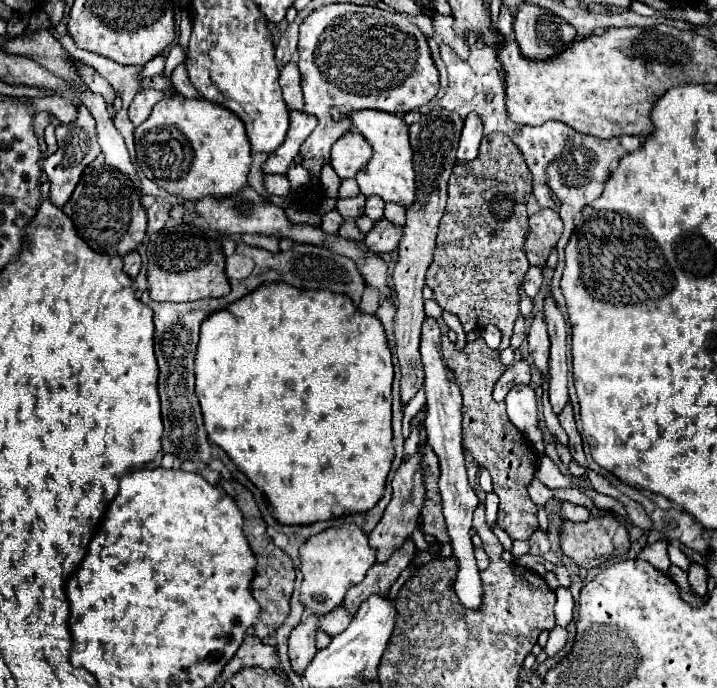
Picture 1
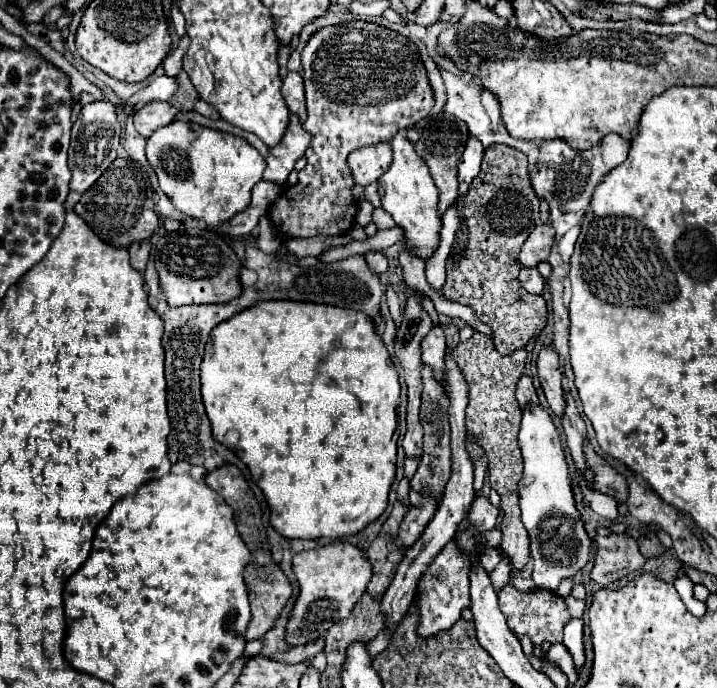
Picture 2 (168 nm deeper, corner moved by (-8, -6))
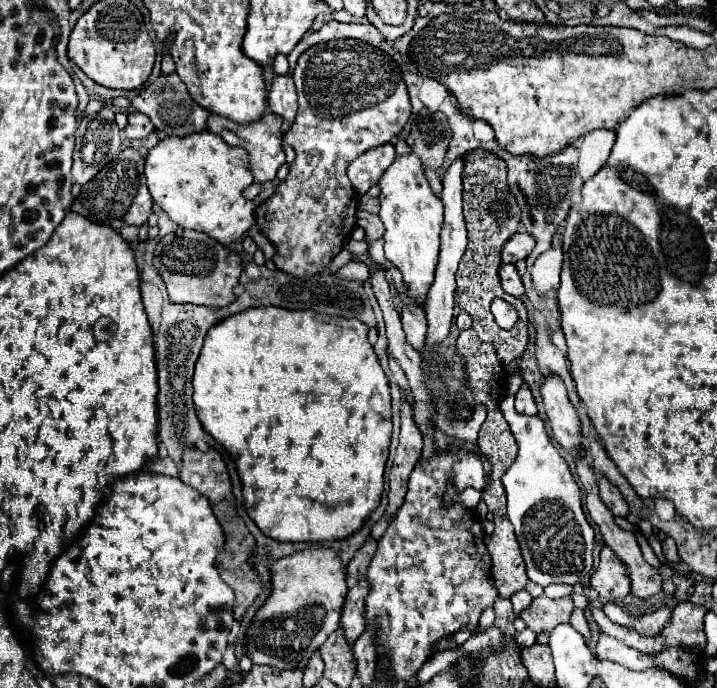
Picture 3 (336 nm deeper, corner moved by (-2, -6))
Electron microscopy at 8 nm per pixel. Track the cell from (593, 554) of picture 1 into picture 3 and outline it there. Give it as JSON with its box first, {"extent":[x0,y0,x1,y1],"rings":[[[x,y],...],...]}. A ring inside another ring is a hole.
{"extent":[590,544,630,600],"rings":[[[602,544],[600,564],[590,576],[590,586],[606,600],[620,600],[630,592],[628,568],[606,544]]]}

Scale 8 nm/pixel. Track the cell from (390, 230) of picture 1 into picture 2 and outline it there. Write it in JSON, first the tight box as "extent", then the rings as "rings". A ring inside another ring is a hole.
{"extent":[366,252,388,274],"rings":[[[368,252],[366,254],[366,264],[374,274],[382,274],[388,270],[388,258],[382,252]]]}

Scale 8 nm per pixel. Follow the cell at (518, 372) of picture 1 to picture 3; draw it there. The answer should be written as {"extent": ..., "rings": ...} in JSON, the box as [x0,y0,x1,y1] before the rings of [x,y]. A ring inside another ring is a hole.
{"extent":[516,382,536,414],"rings":[[[522,382],[518,394],[516,394],[516,410],[520,414],[536,414],[536,404],[534,398],[530,394],[530,388],[526,386],[526,382]]]}

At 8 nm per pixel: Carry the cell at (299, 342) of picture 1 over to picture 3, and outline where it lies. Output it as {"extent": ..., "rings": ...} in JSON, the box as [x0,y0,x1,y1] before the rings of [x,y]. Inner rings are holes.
{"extent":[194,306,391,542],"rings":[[[274,306],[248,308],[236,316],[224,318],[204,338],[196,370],[194,370],[194,406],[198,420],[204,430],[220,442],[236,460],[236,468],[242,480],[242,494],[248,516],[256,522],[262,534],[280,540],[280,542],[324,542],[324,540],[342,540],[362,528],[368,516],[380,504],[384,490],[384,466],[388,460],[388,446],[391,442],[391,398],[388,378],[378,364],[374,348],[368,342],[368,326],[360,320],[332,318],[312,310],[286,310]]]}

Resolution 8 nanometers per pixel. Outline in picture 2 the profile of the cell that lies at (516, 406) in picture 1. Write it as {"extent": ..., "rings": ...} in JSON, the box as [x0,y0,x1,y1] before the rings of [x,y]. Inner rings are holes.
{"extent":[518,404,592,592],"rings":[[[538,404],[522,412],[522,426],[518,434],[522,448],[524,470],[518,482],[520,518],[530,538],[530,554],[534,560],[532,580],[538,588],[554,592],[564,578],[572,578],[590,560],[592,538],[584,530],[584,520],[576,508],[572,478],[564,458],[560,434],[550,414]]]}

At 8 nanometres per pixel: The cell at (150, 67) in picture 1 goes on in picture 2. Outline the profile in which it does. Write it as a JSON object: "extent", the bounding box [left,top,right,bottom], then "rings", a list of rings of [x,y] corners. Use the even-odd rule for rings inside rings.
{"extent":[162,34,189,77],"rings":[[[185,34],[185,36],[181,38],[177,48],[171,51],[163,60],[162,65],[167,76],[175,77],[182,71],[182,58],[189,44],[189,36]]]}

